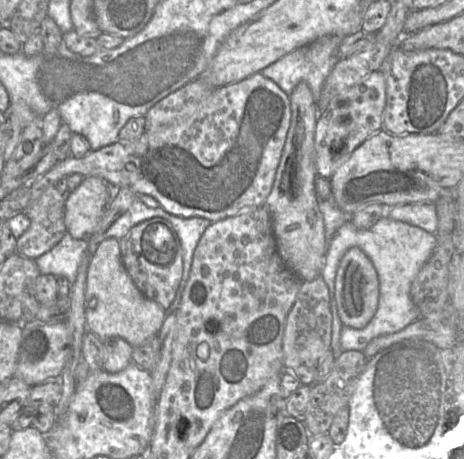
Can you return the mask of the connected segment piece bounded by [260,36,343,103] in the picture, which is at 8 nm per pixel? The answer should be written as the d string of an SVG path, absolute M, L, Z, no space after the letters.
M324 36L316 41L299 47L296 50L281 57L274 63L261 70L261 74L275 82L286 94L290 96L294 88L300 82L306 82L317 103L320 97L323 84L334 67L338 58L338 46L343 37Z

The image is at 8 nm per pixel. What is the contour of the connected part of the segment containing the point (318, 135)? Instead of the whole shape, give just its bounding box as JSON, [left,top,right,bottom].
[314,70,386,178]

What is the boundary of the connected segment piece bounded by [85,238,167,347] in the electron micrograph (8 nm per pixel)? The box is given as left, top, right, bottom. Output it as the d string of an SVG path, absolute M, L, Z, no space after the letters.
M103 240L91 258L86 282L85 308L88 329L101 340L122 338L136 347L157 336L167 312L145 297L129 276L121 258L119 240Z

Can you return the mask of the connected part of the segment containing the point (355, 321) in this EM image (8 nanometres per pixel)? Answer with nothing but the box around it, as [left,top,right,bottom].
[335,247,379,330]

